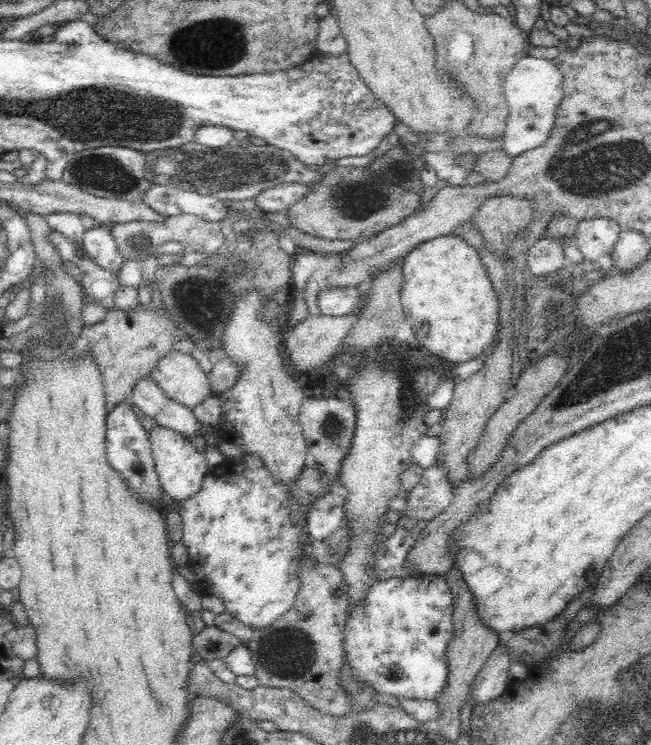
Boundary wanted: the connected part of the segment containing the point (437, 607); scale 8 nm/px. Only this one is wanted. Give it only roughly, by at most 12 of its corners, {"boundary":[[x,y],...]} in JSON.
{"boundary":[[443,575],[378,580],[343,645],[358,686],[435,700],[454,598]]}

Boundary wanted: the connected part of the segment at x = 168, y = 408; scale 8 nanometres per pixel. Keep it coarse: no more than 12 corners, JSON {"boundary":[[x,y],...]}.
{"boundary":[[150,376],[128,398],[156,425],[187,438],[203,422],[193,409],[170,400]]}

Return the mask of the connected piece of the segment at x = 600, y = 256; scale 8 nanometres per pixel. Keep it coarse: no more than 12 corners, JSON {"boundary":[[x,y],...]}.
{"boundary":[[580,220],[573,238],[585,261],[603,261],[620,230],[617,222]]}

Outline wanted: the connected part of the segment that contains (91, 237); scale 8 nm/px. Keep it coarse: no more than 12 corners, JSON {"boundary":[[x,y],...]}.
{"boundary":[[105,227],[84,230],[83,250],[98,267],[120,274],[125,258]]}

